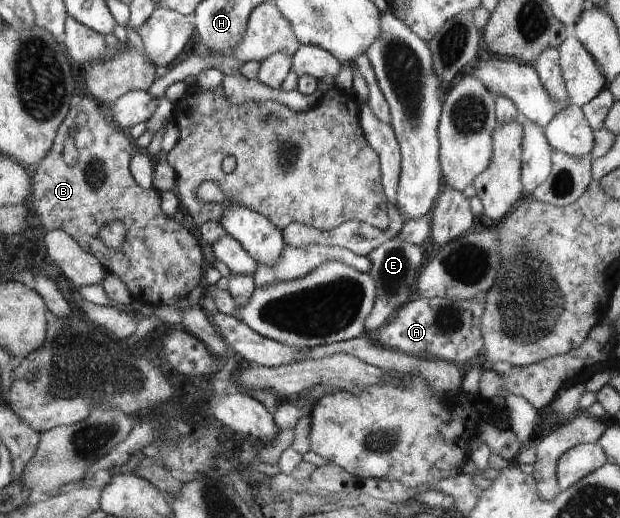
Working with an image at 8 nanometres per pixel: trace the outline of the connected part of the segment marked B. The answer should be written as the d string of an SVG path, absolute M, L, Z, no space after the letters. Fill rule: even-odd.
M83 97L77 98L71 104L67 117L63 120L63 123L58 127L57 134L53 140L53 145L51 149L47 152L47 155L34 166L30 167L30 181L31 181L31 197L29 199L30 206L36 211L36 214L41 220L41 225L44 225L45 231L53 230L63 230L68 233L78 244L83 251L90 253L93 257L97 258L97 261L106 269L107 273L111 272L115 274L125 285L127 289L131 292L131 295L135 299L135 303L148 309L159 307L161 305L176 305L176 302L183 300L189 294L197 294L201 287L204 285L201 277L203 277L203 253L201 252L201 247L199 246L199 241L195 240L195 237L187 228L181 225L181 223L176 222L173 218L168 218L163 211L161 211L161 193L155 188L142 188L138 186L133 175L131 175L131 170L129 167L131 158L133 154L141 151L142 148L137 146L137 143L130 137L127 132L121 130L109 117L106 117L101 109L101 104L96 101L93 97ZM71 137L75 149L79 152L79 159L75 165L67 165L63 160L63 147L65 147L65 141ZM113 222L121 222L125 226L125 241L121 245L120 250L112 250L107 247L99 239L99 232L103 226L109 225Z

